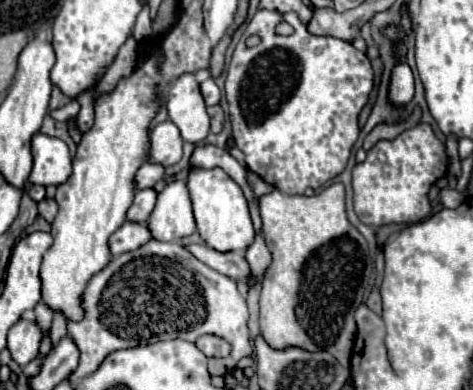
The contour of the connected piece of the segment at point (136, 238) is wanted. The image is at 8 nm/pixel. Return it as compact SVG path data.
M124 222L112 236L110 236L110 250L114 256L140 248L152 238L146 224L140 222Z

